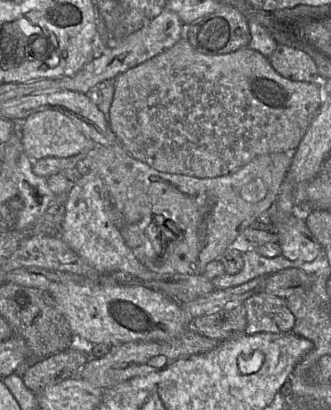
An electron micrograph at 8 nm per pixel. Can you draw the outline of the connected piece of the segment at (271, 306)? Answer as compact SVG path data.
M256 292L243 303L246 310L246 334L292 332L295 317L285 298Z

